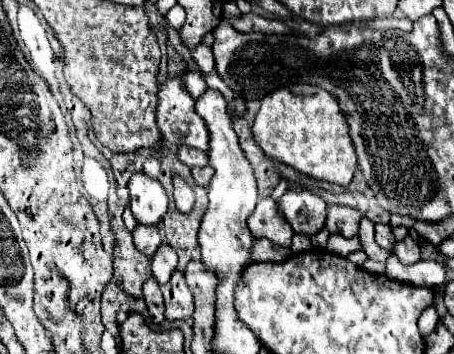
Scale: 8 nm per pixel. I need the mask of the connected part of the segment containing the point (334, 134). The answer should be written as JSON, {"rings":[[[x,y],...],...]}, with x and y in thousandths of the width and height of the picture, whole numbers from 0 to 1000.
{"rings":[[[652,234],[590,263],[573,291],[577,297],[559,331],[555,376],[564,410],[586,444],[639,466],[656,489],[700,511],[722,511],[753,528],[775,511],[784,483],[780,410],[767,381],[762,336],[744,308],[744,285],[718,251]]]}

